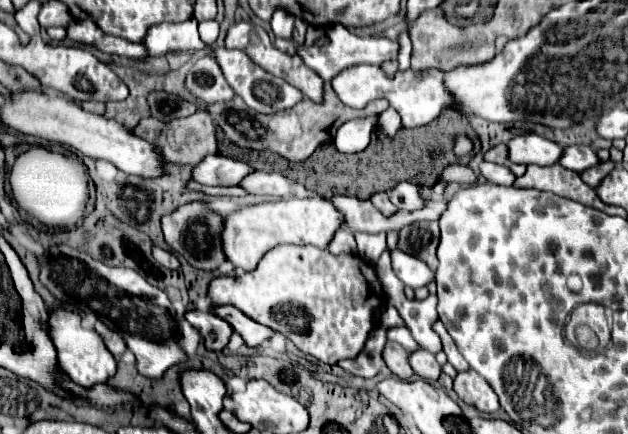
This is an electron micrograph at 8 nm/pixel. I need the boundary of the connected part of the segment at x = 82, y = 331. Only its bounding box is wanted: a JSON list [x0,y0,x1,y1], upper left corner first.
[48,304,116,386]

